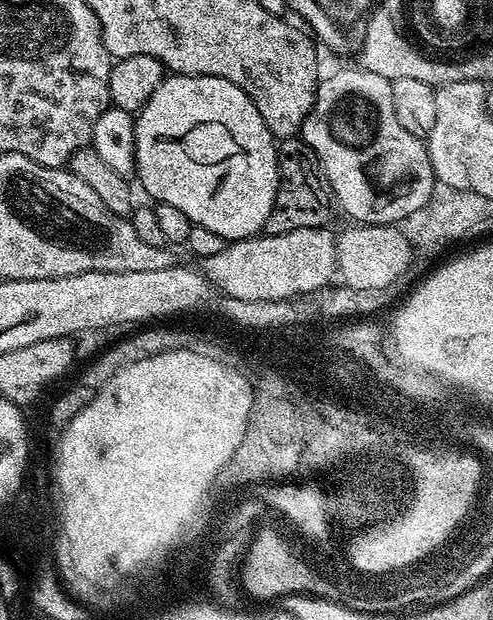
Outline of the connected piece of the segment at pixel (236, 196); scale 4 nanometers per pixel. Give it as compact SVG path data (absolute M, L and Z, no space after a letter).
M176 74L166 75L161 85L151 94L151 98L141 107L135 116L135 162L137 170L136 179L141 179L145 192L150 196L150 201L157 204L170 204L178 210L183 210L192 224L203 226L207 230L215 230L226 242L245 240L248 236L258 235L264 229L267 218L273 209L275 194L277 193L277 182L279 173L277 171L277 154L279 151L278 141L267 130L267 122L263 122L263 114L255 110L255 102L235 86L235 82L227 82L227 78L215 78L214 76L178 76Z

